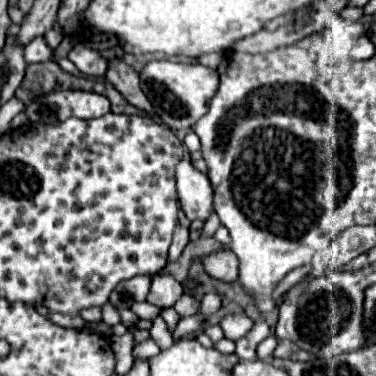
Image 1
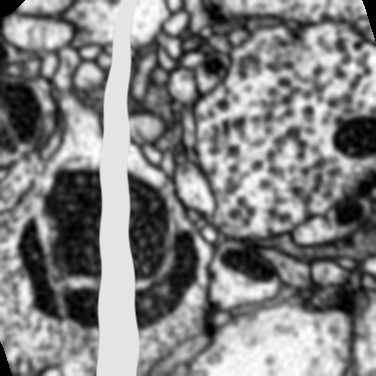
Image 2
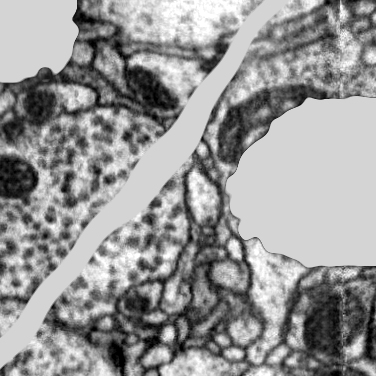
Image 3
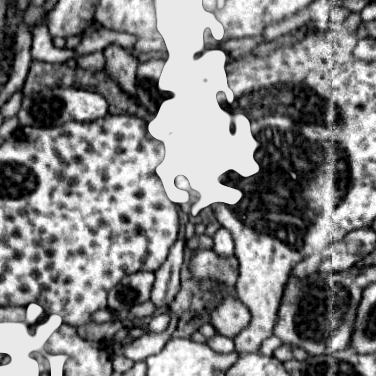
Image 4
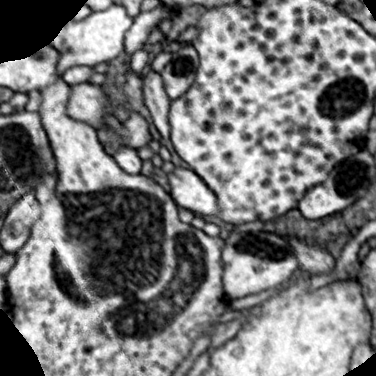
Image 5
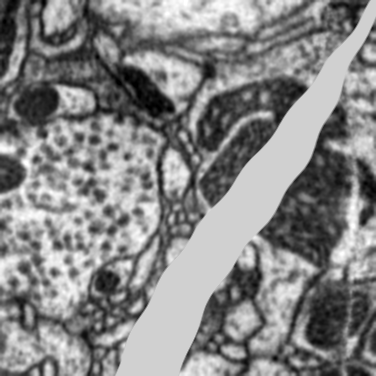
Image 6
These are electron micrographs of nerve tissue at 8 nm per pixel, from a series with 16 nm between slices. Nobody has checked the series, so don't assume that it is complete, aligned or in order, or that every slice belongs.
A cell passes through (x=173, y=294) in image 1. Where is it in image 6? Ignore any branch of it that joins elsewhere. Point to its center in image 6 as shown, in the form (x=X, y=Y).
(x=145, y=265)

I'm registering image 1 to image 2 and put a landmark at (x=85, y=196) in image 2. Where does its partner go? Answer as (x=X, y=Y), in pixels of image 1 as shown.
(x=278, y=212)

